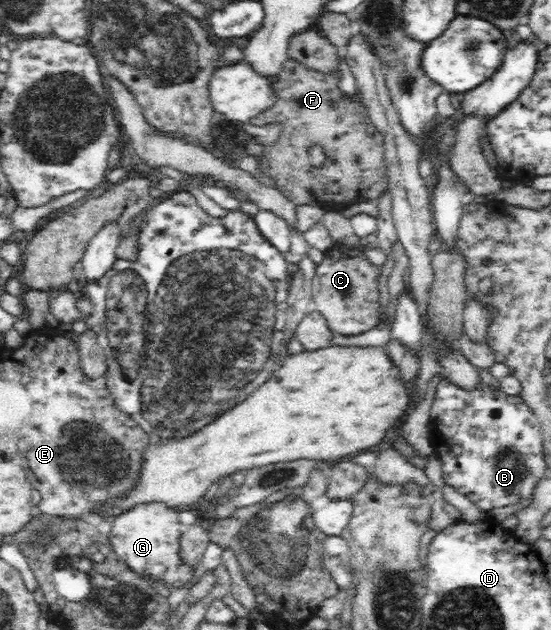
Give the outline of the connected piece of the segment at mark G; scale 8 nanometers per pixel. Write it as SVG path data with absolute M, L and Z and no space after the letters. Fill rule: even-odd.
M149 503L142 506L135 506L133 510L126 511L125 514L119 515L112 522L112 531L110 533L110 542L114 552L120 560L123 560L127 567L136 574L147 578L154 582L163 583L171 591L173 589L181 589L185 585L189 585L195 577L195 563L191 565L182 558L180 538L185 529L180 523L180 512L174 508L161 503Z

